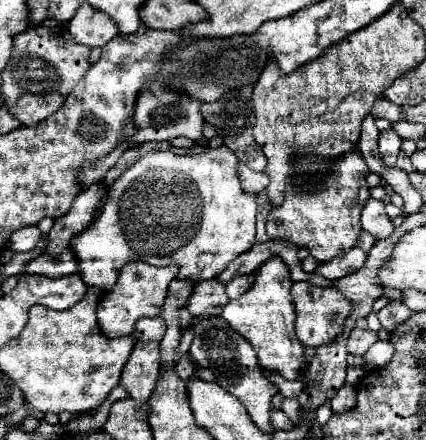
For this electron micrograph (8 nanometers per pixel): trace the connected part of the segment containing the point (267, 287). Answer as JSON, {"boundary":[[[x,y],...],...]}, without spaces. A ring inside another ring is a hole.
{"boundary":[[[270,258],[256,270],[252,288],[224,306],[222,318],[256,348],[260,366],[264,370],[278,372],[286,380],[298,380],[306,372],[308,360],[304,356],[304,346],[300,340],[296,340],[294,332],[296,312],[290,296],[290,286],[292,280],[288,266],[280,258]]]}

